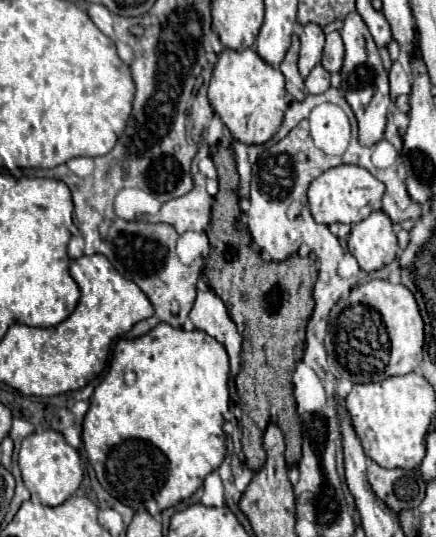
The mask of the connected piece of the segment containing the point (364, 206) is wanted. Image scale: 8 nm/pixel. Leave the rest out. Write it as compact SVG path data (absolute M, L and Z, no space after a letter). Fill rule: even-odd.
M342 164L326 170L310 184L308 204L310 204L312 218L320 224L334 224L334 222L356 224L380 206L382 194L384 194L384 184L378 178L374 178L366 168Z

